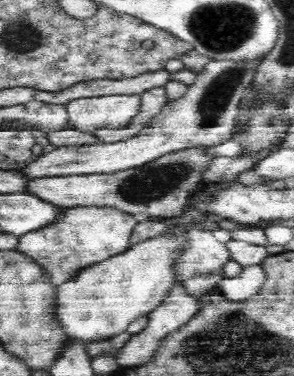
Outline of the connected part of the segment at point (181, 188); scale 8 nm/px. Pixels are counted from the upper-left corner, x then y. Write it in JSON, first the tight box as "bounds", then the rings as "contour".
{"bounds":[20,148,212,218],"contour":[[[192,148],[169,153],[145,166],[111,174],[34,178],[29,180],[20,192],[56,207],[111,205],[132,215],[170,218],[187,209],[188,191],[198,185],[202,167],[212,159],[212,156],[205,155],[202,151],[203,148]]]}

